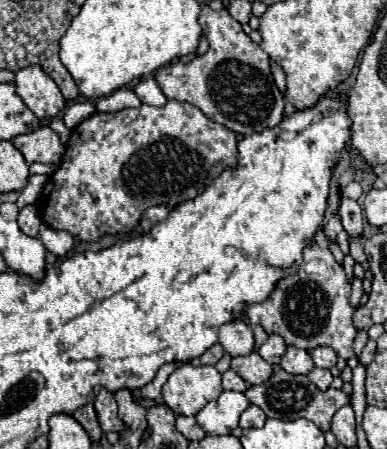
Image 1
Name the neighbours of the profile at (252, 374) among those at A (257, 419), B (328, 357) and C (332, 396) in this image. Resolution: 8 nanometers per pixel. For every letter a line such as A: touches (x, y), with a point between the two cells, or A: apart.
A: apart
B: apart
C: touches (264, 381)

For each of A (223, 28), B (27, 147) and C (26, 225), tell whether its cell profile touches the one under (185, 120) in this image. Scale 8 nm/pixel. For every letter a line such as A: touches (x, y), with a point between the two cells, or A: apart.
A: touches (205, 114)
B: touches (61, 156)
C: touches (37, 214)

